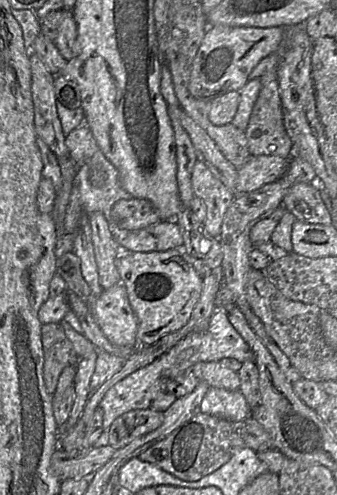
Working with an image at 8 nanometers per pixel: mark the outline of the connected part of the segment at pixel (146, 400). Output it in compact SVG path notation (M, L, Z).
M217 307L207 330L189 333L152 363L119 380L105 392L98 406L103 411L102 431L107 431L124 413L150 408L155 399L163 393L168 393L166 385L169 380L191 370L195 364L219 362L224 358L233 358L243 363L253 360L253 352L229 321L226 309Z

